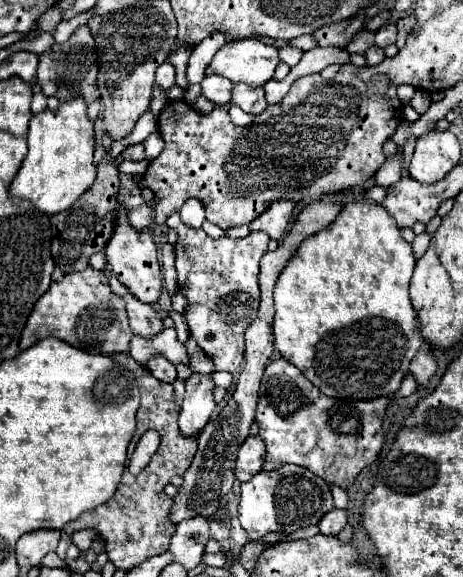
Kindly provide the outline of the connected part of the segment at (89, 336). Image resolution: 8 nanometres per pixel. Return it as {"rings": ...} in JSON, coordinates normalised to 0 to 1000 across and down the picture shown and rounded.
{"rings":[[[181,466],[173,473],[147,473],[134,487],[112,490],[108,501],[82,518],[69,546],[43,584],[43,608],[65,605],[95,581],[125,584],[151,594],[164,605],[203,615],[238,615],[238,612],[276,612],[276,594],[285,588],[285,574],[276,567],[276,549],[268,525],[238,504],[233,484],[220,470]]]}

